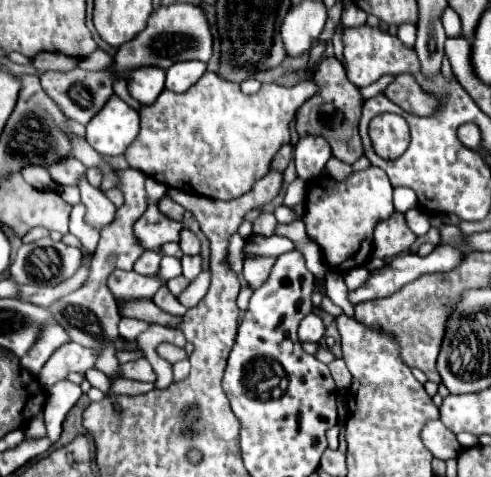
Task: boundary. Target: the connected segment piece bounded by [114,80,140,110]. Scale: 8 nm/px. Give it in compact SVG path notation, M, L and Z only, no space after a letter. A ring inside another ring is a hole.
M120 80L120 82L114 84L114 92L116 92L116 96L120 96L128 106L132 106L134 110L140 108L140 104L138 104L130 94L128 94L128 90L126 90L126 82L124 82L124 80Z

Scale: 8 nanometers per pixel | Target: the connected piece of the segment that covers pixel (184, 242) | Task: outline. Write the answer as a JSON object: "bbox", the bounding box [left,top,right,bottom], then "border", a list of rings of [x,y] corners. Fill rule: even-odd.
{"bbox":[178,228,200,254],"border":[[[184,228],[180,232],[180,242],[178,244],[180,244],[184,254],[198,254],[200,252],[200,242],[198,242],[196,234],[192,230],[188,230],[188,228]]]}

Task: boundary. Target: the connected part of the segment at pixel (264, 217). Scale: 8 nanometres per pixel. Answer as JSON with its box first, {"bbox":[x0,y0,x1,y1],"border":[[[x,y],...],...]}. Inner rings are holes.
{"bbox":[252,212,276,236],"border":[[[260,212],[260,216],[258,216],[258,218],[254,220],[254,224],[252,224],[252,230],[254,230],[254,234],[260,234],[260,236],[272,236],[274,226],[276,226],[274,214],[270,214],[270,212]]]}

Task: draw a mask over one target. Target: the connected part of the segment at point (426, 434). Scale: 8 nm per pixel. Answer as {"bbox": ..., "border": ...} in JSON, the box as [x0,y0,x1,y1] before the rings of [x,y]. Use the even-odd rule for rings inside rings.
{"bbox":[422,420,462,460],"border":[[[440,420],[428,422],[422,428],[422,442],[432,452],[432,456],[440,460],[458,458],[458,454],[462,452],[462,446],[458,444],[456,436]]]}

